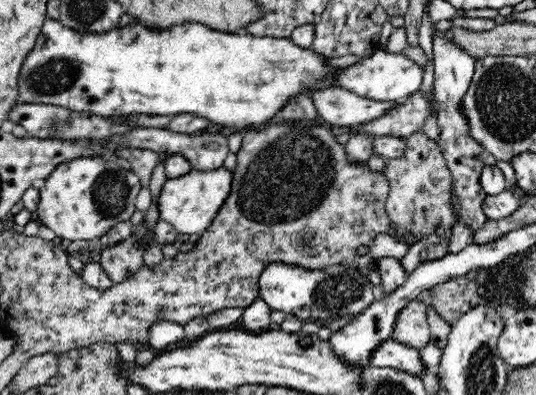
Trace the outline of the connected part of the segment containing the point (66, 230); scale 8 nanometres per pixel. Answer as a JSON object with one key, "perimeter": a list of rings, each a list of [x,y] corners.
{"perimeter":[[[75,158],[71,162],[60,165],[43,182],[39,183],[40,204],[33,218],[39,224],[53,230],[57,237],[65,240],[95,240],[101,239],[112,226],[117,223],[130,221],[135,207],[137,196],[143,188],[140,179],[132,170],[125,170],[117,163],[117,159],[104,158]]]}

